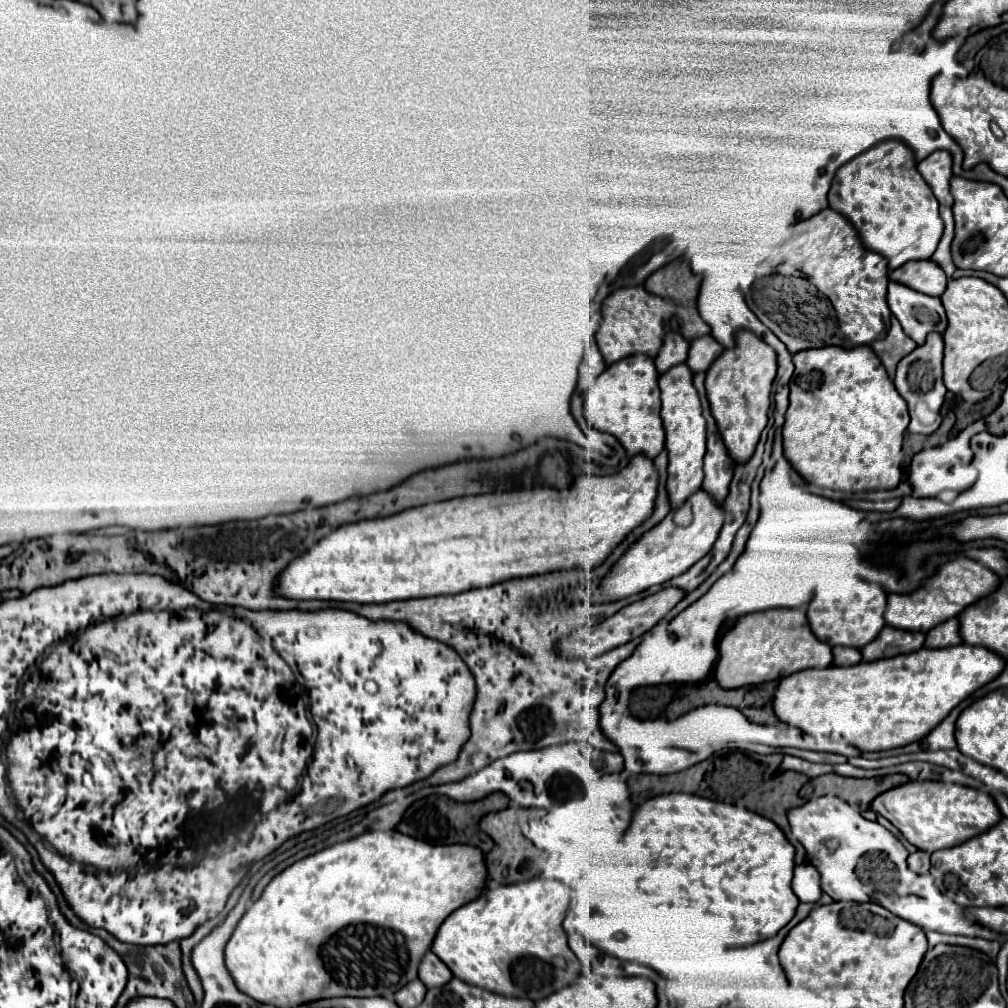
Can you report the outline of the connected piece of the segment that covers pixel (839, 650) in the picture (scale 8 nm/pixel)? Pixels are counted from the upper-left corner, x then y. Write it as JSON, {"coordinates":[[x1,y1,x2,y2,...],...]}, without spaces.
{"coordinates":[[835,647,833,649,833,663,835,665,857,665,863,657,861,651,853,649,853,647]]}

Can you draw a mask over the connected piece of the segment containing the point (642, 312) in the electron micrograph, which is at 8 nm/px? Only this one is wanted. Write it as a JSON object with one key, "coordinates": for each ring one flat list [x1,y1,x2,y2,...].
{"coordinates":[[643,285,615,289,603,301,603,307,601,307,603,321,597,331,597,345,601,349,605,363,611,365,633,353,643,353,643,355,655,357,657,351,661,349,663,335,669,331,669,319,671,319,673,311,675,311,673,301,645,291]]}

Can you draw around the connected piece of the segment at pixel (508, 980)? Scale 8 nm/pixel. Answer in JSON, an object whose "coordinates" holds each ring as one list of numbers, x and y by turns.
{"coordinates":[[533,879,517,885,499,885,487,889,475,901,453,911,439,929,439,939,433,941,431,951,445,961,453,975,469,985,483,987,505,997,525,997,531,1001,541,1001,551,993,561,991,571,981,575,983,581,975,581,963,577,955,567,945,567,935,561,927,569,907,569,889,553,879]]}

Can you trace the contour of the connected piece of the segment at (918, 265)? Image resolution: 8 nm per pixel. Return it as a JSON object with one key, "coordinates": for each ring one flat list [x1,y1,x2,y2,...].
{"coordinates":[[931,259,907,261,899,269,891,271,891,281,897,281,915,291,927,293,931,297,941,297,947,287,947,277,945,277,943,269,937,263,933,263]]}

